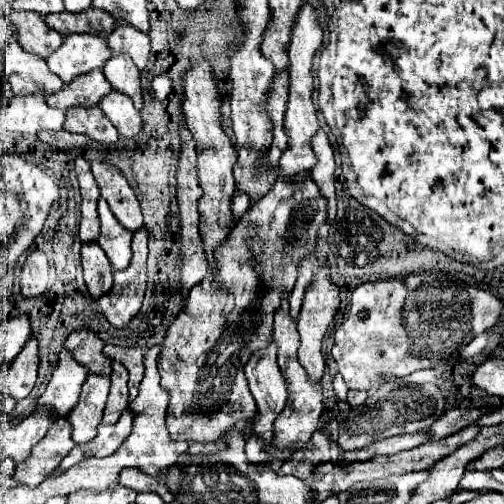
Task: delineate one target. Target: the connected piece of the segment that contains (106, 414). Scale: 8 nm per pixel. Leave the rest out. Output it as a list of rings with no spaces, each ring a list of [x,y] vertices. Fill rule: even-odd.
[[[113,381],[111,383],[111,391],[109,391],[109,397],[107,397],[107,407],[103,411],[103,423],[115,423],[123,409],[127,407],[127,387],[123,381]]]

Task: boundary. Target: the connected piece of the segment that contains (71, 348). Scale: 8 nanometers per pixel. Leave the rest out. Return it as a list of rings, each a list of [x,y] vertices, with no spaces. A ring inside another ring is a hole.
[[[87,329],[73,331],[65,341],[65,349],[89,373],[103,377],[111,373],[111,359],[103,355],[103,341],[93,331]]]

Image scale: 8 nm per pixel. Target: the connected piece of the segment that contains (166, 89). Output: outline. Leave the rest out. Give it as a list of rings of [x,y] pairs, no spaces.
[[[161,74],[154,78],[151,82],[151,92],[159,100],[165,100],[171,92],[173,92],[173,86],[171,79],[166,74]]]

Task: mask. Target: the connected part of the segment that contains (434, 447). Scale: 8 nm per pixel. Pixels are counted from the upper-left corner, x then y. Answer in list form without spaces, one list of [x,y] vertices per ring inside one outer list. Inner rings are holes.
[[[469,425],[449,437],[443,437],[439,441],[431,441],[431,443],[425,443],[425,445],[419,445],[419,447],[413,447],[409,451],[401,451],[395,455],[379,455],[372,457],[366,461],[356,461],[349,465],[337,466],[332,462],[321,465],[321,467],[316,467],[314,470],[314,476],[311,481],[311,487],[317,493],[317,501],[325,500],[325,497],[329,497],[332,494],[345,491],[345,489],[350,489],[354,484],[359,482],[371,482],[377,479],[385,478],[391,475],[402,475],[405,473],[411,473],[411,471],[425,471],[425,469],[431,469],[431,465],[435,465],[439,459],[447,457],[449,453],[453,453],[455,449],[459,449],[461,445],[465,445],[467,441],[475,439],[479,435],[481,427],[479,425]],[[327,473],[333,473],[333,483],[328,484],[321,480],[323,475]]]

